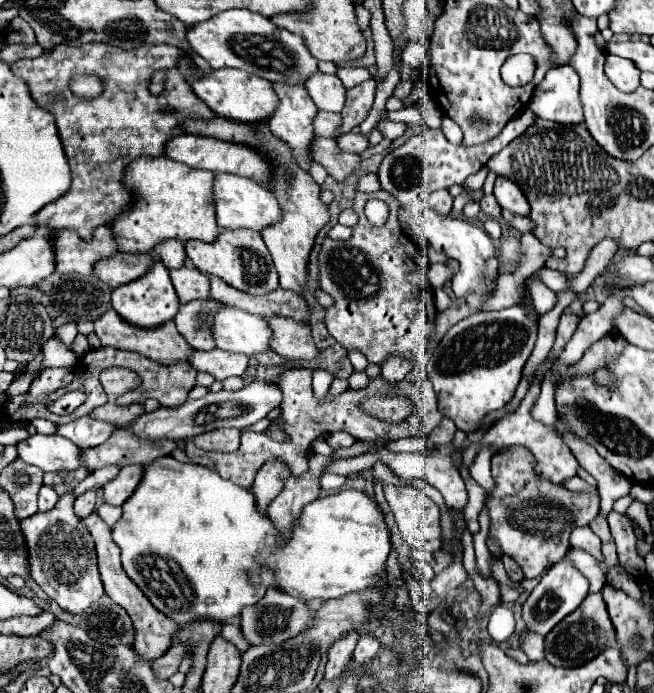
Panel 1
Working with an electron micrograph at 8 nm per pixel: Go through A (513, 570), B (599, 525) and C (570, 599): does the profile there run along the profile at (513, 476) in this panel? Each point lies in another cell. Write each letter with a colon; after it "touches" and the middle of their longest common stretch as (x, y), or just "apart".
A: touches (516, 562)
B: touches (592, 519)
C: touches (554, 563)

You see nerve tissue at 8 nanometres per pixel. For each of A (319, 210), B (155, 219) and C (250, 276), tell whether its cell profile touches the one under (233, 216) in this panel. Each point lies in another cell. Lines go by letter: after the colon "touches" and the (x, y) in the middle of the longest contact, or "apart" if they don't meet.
A: touches (280, 208)
B: touches (213, 204)
C: touches (242, 228)

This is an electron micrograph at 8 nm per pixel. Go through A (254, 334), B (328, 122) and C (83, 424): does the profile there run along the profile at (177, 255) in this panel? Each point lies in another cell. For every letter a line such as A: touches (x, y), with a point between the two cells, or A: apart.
A: apart
B: apart
C: apart

